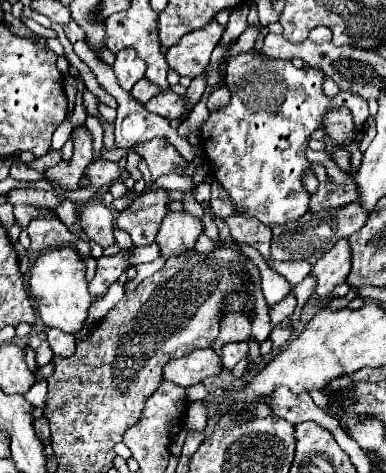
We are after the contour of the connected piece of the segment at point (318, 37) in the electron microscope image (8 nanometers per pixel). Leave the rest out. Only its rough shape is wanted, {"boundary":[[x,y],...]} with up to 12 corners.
{"boundary":[[325,26],[313,28],[309,40],[323,44],[331,40],[331,30]]}

